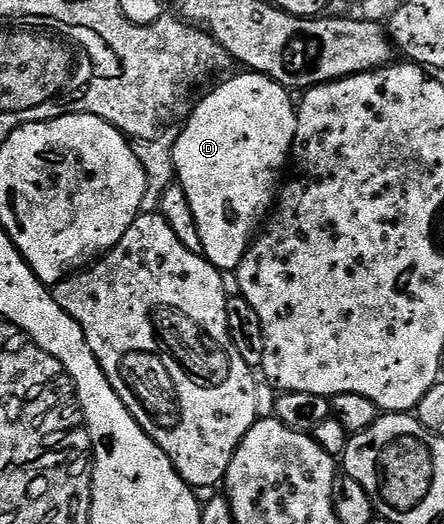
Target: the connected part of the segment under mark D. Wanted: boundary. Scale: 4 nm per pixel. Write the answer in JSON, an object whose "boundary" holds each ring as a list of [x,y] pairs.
{"boundary":[[[244,70],[241,73],[241,76],[232,76],[225,84],[218,85],[213,92],[206,93],[200,101],[195,101],[196,109],[194,104],[187,113],[188,121],[184,129],[179,129],[174,146],[176,179],[184,188],[200,235],[200,252],[205,260],[209,260],[224,274],[235,273],[239,268],[254,239],[254,233],[273,211],[282,184],[280,175],[283,172],[285,175],[289,167],[292,144],[296,140],[298,108],[294,100],[292,104],[288,97],[291,96],[289,89],[261,72]]]}

